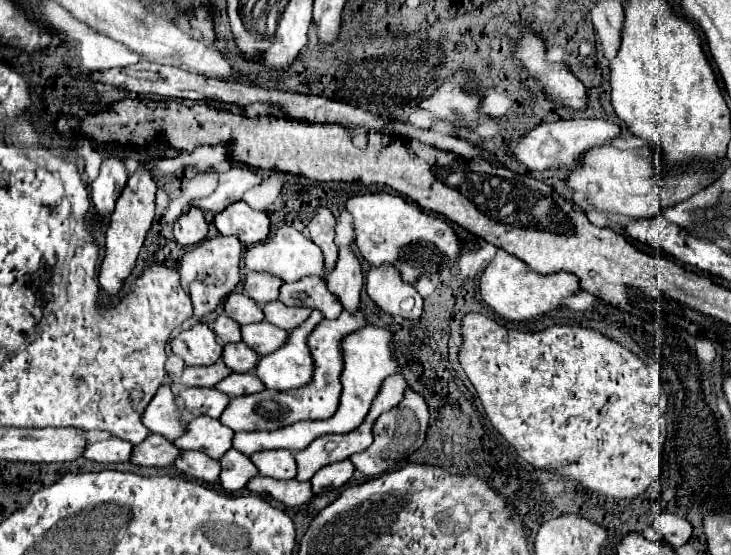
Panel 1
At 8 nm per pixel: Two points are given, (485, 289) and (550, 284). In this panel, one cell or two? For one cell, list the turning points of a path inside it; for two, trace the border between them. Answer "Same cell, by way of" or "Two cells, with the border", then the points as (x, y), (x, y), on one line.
Same cell, by way of (495, 278)

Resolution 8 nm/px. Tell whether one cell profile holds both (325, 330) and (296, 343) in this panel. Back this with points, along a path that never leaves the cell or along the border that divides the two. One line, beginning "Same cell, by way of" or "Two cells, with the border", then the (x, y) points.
Two cells, with the border (267, 388), (276, 391), (289, 391), (290, 389), (306, 386), (312, 380), (314, 362), (308, 349), (307, 338), (314, 330), (314, 327), (323, 319)

